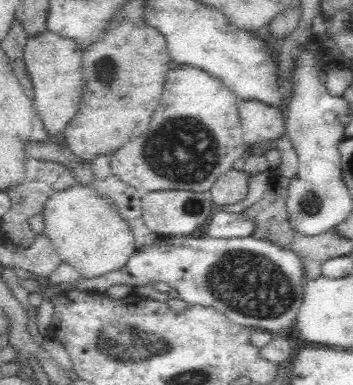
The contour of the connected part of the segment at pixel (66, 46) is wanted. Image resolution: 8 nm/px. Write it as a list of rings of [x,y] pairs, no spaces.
[[[48,30],[28,38],[24,48],[26,72],[34,88],[33,103],[44,124],[44,130],[56,138],[65,134],[70,119],[78,113],[83,91],[83,53],[72,39]]]

